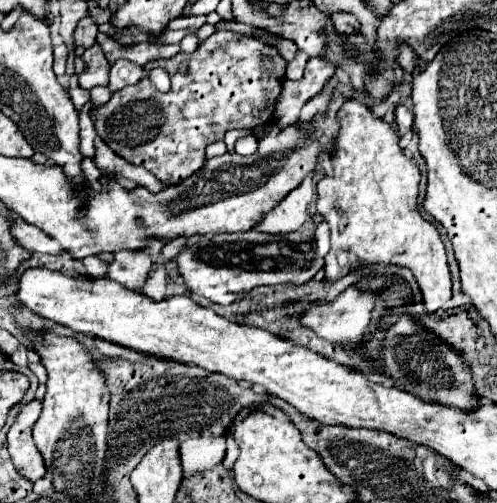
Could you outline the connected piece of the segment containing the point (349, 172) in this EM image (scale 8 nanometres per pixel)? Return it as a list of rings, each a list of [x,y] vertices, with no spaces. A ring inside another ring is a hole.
[[[348,99],[338,109],[336,119],[340,123],[340,131],[334,137],[334,151],[330,155],[334,175],[324,175],[318,181],[318,213],[330,225],[330,251],[326,255],[326,279],[340,279],[346,275],[358,261],[368,263],[396,263],[406,265],[414,271],[414,277],[422,289],[424,309],[428,313],[438,311],[450,297],[452,297],[452,283],[450,271],[446,263],[444,243],[436,225],[426,221],[418,213],[418,183],[420,183],[420,169],[414,159],[406,157],[398,147],[398,135],[394,129],[384,121],[378,119],[368,105],[358,99]]]

